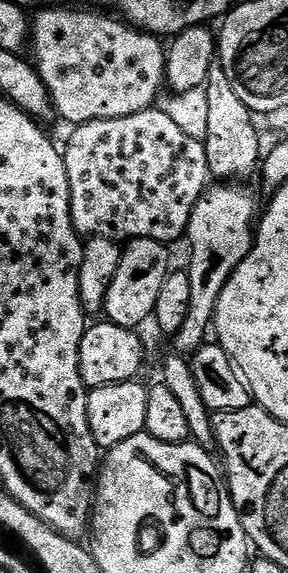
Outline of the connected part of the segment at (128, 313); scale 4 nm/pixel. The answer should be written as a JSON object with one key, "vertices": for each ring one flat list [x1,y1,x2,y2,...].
{"vertices":[[148,238,131,240,122,248,120,266,116,270,116,278,112,278,104,309,105,319,109,323,137,329,138,324,153,317,154,307,160,298,160,290,172,271,170,252,166,248,169,247,163,241]]}

